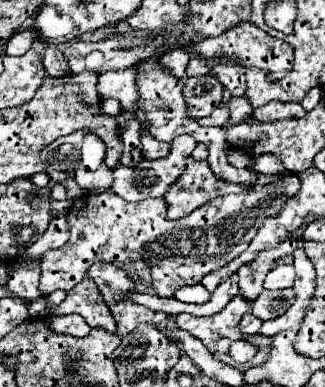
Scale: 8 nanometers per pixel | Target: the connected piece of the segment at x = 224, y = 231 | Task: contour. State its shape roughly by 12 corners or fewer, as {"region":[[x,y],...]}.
{"region":[[299,175],[213,199],[179,221],[111,189],[69,209],[41,257],[43,295],[97,261],[143,259],[157,295],[239,257]]}

